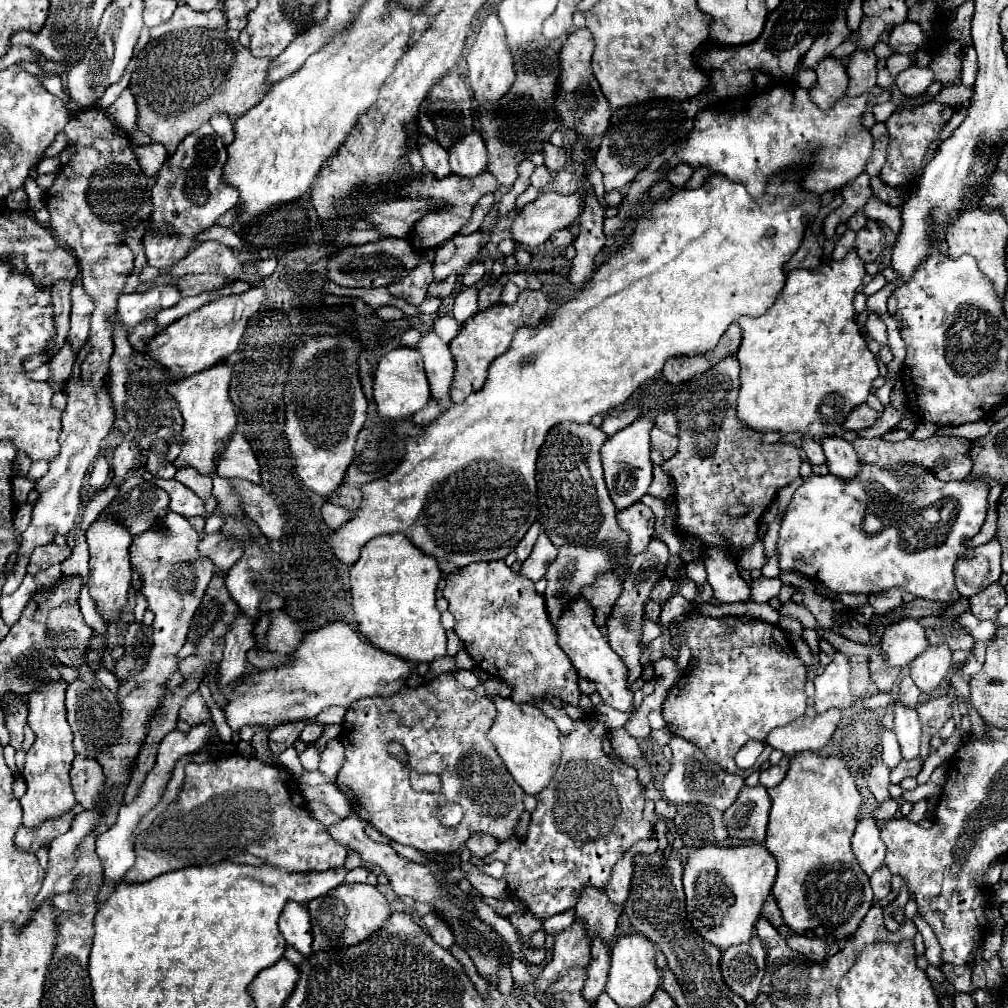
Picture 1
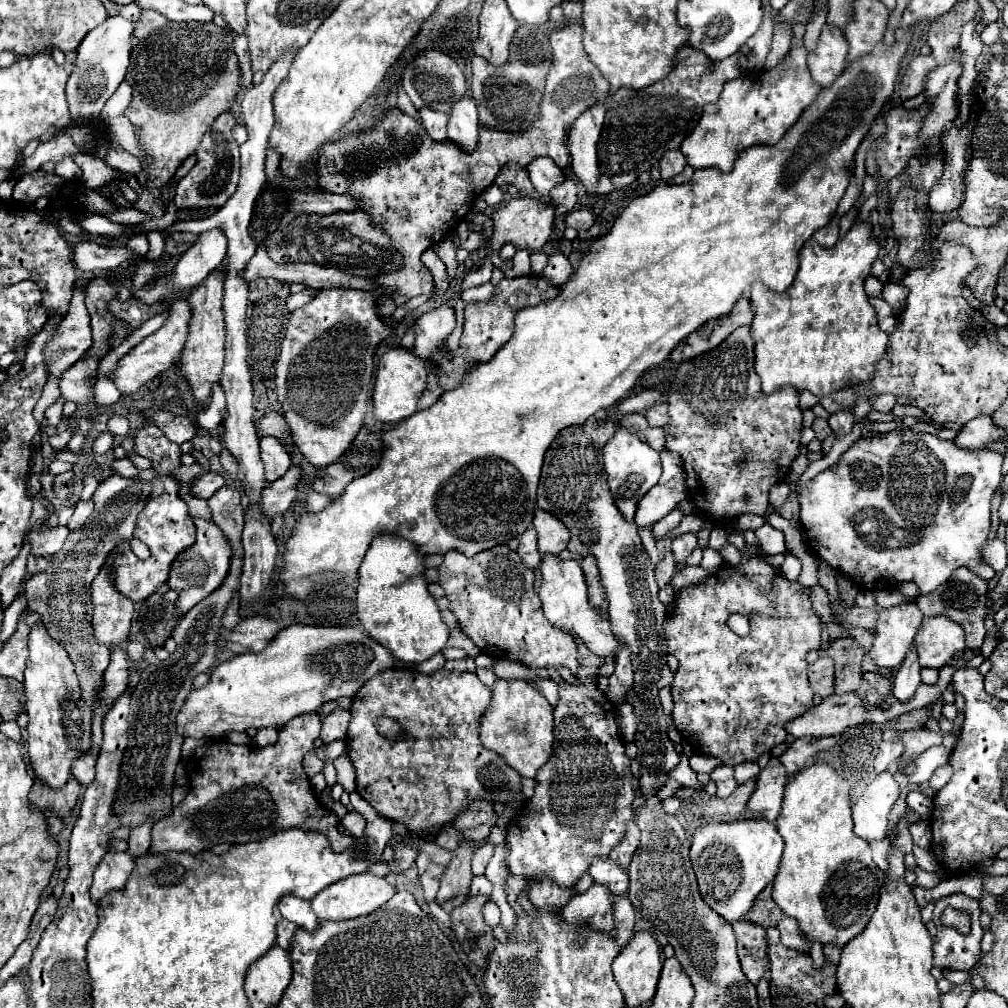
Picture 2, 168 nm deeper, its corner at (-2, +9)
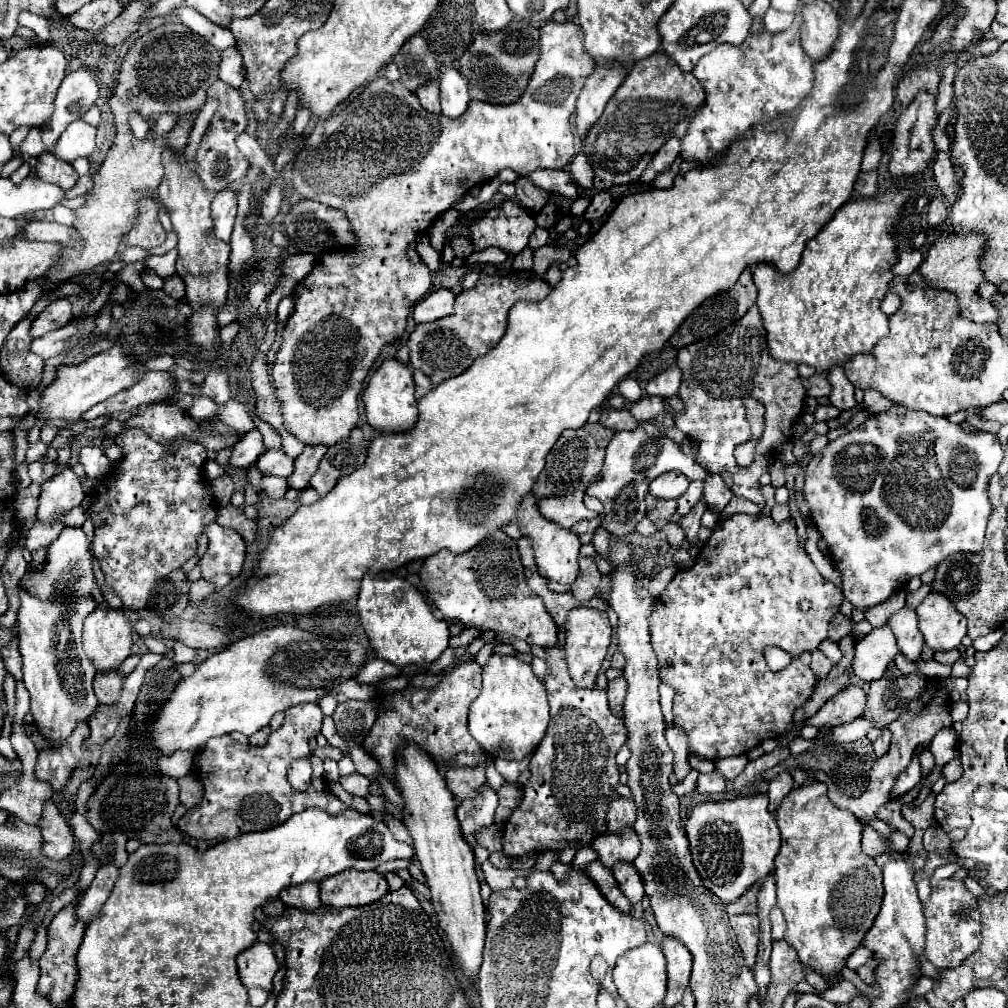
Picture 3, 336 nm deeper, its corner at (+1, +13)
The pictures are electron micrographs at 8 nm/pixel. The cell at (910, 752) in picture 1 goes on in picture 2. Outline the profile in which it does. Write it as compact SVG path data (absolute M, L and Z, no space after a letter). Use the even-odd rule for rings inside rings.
M911 647L909 655L905 657L905 661L901 663L901 667L897 669L895 673L895 683L893 683L893 695L901 701L909 701L915 693L915 689L919 687L921 683L921 677L919 677L919 671L921 671L921 665L919 665L919 659L917 659L917 649Z

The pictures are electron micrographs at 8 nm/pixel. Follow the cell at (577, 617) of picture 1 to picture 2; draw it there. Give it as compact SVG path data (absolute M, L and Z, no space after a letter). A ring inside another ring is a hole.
M545 555L541 561L541 589L539 589L539 599L543 603L545 617L559 629L565 629L569 633L577 633L585 645L601 657L607 657L617 651L619 643L613 637L609 629L609 621L603 621L597 613L595 607L589 605L587 601L587 585L585 585L585 575L579 567L577 561L563 561L559 555Z

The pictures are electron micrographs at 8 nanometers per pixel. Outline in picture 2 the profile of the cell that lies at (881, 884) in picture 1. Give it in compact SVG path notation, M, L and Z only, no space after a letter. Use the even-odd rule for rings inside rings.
M885 837L885 839L881 839L881 841L873 841L873 843L869 843L871 845L871 851L873 851L873 861L883 869L883 873L887 873L887 855L889 855L889 851L891 851L891 841L889 841L889 837Z

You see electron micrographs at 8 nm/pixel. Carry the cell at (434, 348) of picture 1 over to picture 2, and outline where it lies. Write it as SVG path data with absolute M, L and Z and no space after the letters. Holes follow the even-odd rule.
M441 305L433 311L423 313L415 325L415 353L421 359L429 359L431 353L445 343L445 339L451 335L451 331L455 329L455 313L453 307L449 305Z

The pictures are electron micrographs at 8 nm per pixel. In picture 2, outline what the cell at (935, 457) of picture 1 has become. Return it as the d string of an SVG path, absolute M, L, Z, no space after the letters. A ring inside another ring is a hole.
M983 415L983 417L971 419L969 423L965 423L955 443L959 447L975 451L975 449L983 449L983 445L993 439L1005 439L1005 431L1001 431L1001 427L997 427L989 415L987 417Z

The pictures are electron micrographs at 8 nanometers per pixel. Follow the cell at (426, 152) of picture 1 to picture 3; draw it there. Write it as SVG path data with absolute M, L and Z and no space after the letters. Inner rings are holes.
M428 83L426 87L420 87L416 91L416 97L420 101L420 105L430 111L430 113L440 113L440 101L438 101L438 83Z

